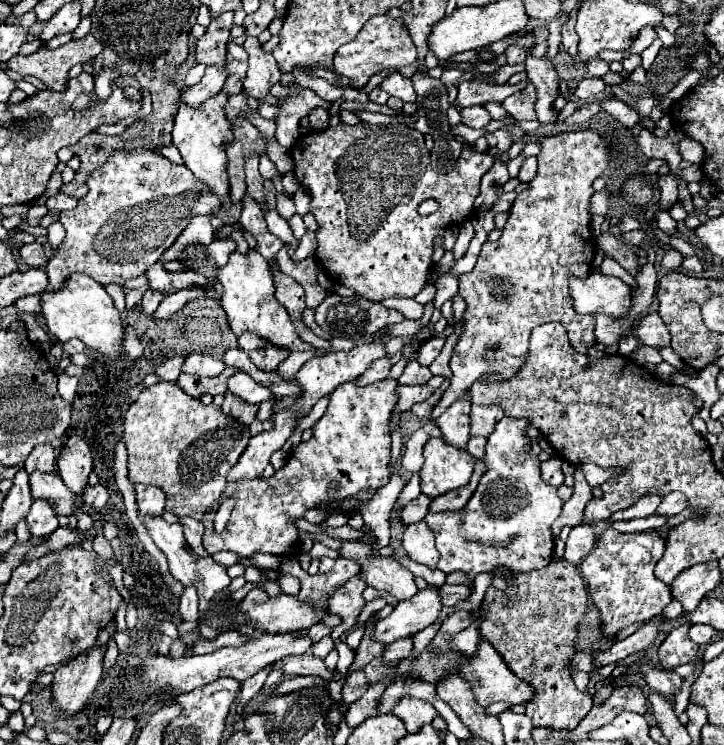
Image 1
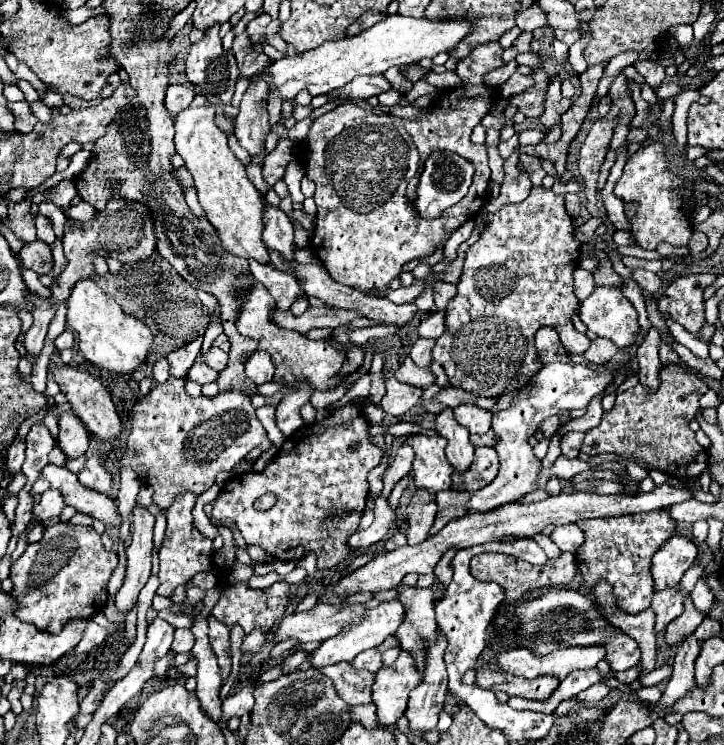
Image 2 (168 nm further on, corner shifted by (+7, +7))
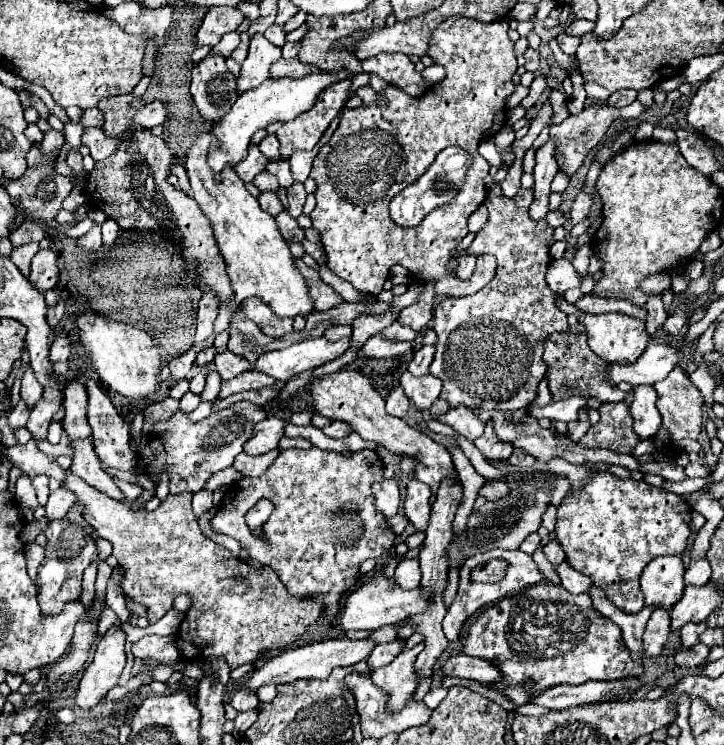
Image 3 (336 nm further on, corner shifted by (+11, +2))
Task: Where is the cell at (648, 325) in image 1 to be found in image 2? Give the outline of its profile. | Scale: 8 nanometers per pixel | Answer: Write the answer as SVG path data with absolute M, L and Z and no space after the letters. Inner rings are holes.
M649 331L639 349L637 349L637 363L639 363L639 381L649 385L651 389L659 387L657 373L661 369L659 363L659 347L661 347L661 337L657 331Z

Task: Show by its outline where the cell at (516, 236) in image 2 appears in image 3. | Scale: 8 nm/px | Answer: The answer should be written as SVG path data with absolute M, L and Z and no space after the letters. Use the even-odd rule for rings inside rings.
M521 188L515 198L495 198L488 196L485 206L489 210L489 220L485 226L477 232L473 244L469 246L469 252L479 254L493 254L497 262L497 276L493 282L479 290L477 294L465 296L465 298L453 298L447 296L439 302L435 308L433 318L433 330L439 336L435 360L431 364L431 374L443 380L443 394L441 398L449 398L449 406L467 406L467 408L483 408L483 410L519 410L525 408L529 402L537 396L537 386L545 376L545 362L543 362L543 344L545 336L553 332L565 332L569 330L567 314L563 314L553 298L555 292L549 290L545 282L547 268L551 264L549 248L547 244L553 238L553 228L547 226L545 220L531 220L529 218L529 204L533 202L533 192Z

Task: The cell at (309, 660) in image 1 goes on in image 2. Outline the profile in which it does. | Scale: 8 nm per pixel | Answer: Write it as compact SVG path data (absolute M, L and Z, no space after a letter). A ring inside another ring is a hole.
M333 663L329 665L329 671L325 669L325 673L345 703L371 703L371 685L375 681L373 673L357 671L351 667L351 663Z

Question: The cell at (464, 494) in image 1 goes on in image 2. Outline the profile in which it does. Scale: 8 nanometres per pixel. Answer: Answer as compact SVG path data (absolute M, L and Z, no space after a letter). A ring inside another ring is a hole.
M493 447L475 449L475 459L471 463L471 469L467 469L467 473L453 473L451 489L473 493L473 489L487 485L487 481L497 475L497 465L499 461Z

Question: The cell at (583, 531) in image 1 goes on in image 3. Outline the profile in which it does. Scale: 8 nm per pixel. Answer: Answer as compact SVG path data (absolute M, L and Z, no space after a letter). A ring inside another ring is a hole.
M551 540L549 544L545 544L543 552L545 552L545 556L547 556L547 560L551 564L561 564L565 560L565 552L563 552L563 548L561 548L561 544L557 540Z

